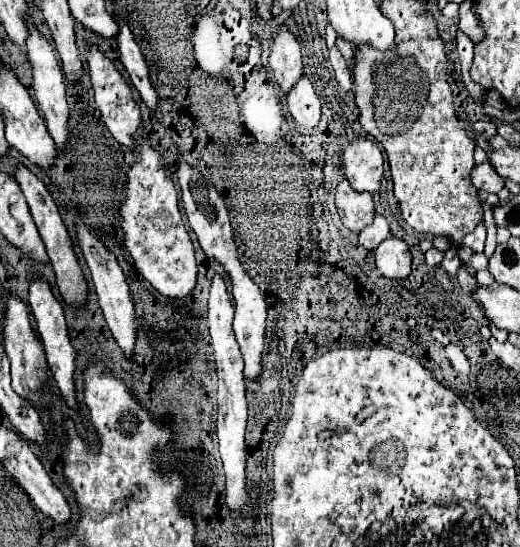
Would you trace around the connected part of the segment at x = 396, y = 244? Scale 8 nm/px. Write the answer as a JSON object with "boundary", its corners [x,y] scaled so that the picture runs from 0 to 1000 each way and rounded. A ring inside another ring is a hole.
{"boundary":[[[742,435],[719,461],[723,490],[735,505],[754,512],[773,512],[788,501],[788,457],[777,439],[765,435]]]}

